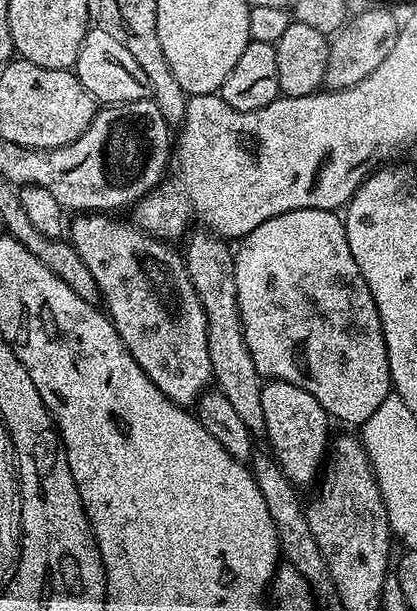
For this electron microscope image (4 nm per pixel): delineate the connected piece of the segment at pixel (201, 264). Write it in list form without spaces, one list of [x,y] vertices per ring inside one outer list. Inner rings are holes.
[[[199,228],[186,239],[185,261],[187,275],[207,313],[207,335],[209,336],[209,360],[213,382],[217,389],[233,404],[237,416],[249,428],[252,436],[266,435],[265,412],[261,409],[261,392],[265,385],[249,356],[245,344],[241,316],[237,308],[237,284],[235,283],[235,256],[230,246],[218,234]],[[192,237],[192,238],[191,238]],[[191,238],[191,239],[190,239]]]

